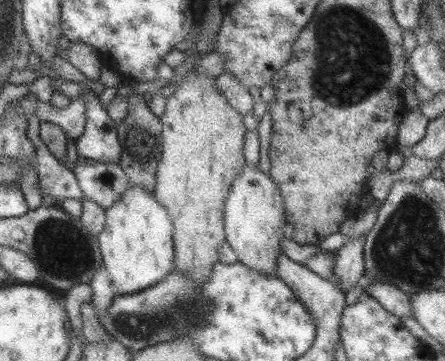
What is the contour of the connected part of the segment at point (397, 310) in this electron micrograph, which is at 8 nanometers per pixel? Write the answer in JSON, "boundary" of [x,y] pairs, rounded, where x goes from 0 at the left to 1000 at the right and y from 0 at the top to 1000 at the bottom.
{"boundary":[[[838,778],[829,789],[834,823],[852,834],[867,861],[881,873],[908,884],[908,878],[926,875],[926,837],[919,814],[908,812],[879,784],[865,778]]]}

